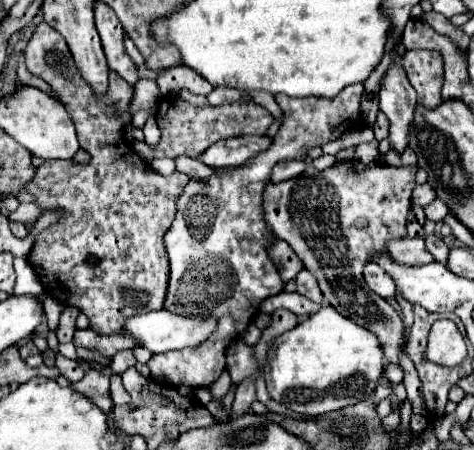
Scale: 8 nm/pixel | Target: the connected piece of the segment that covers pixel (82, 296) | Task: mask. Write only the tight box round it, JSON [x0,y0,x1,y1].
[19,21,189,335]

